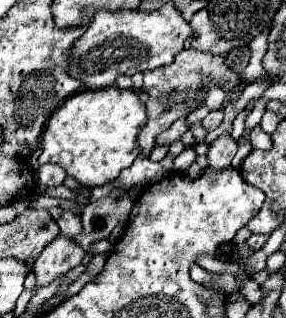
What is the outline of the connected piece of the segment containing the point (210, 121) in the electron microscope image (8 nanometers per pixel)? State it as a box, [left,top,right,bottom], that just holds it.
[203,108,223,130]

